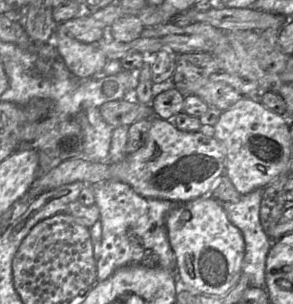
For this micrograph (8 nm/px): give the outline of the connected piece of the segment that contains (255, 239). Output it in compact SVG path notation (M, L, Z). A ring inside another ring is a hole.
M263 188L241 195L236 203L220 202L227 213L229 220L241 231L245 241L245 256L242 273L250 282L250 286L265 288L266 286L266 259L273 240L264 232L260 221L260 206L263 198Z

